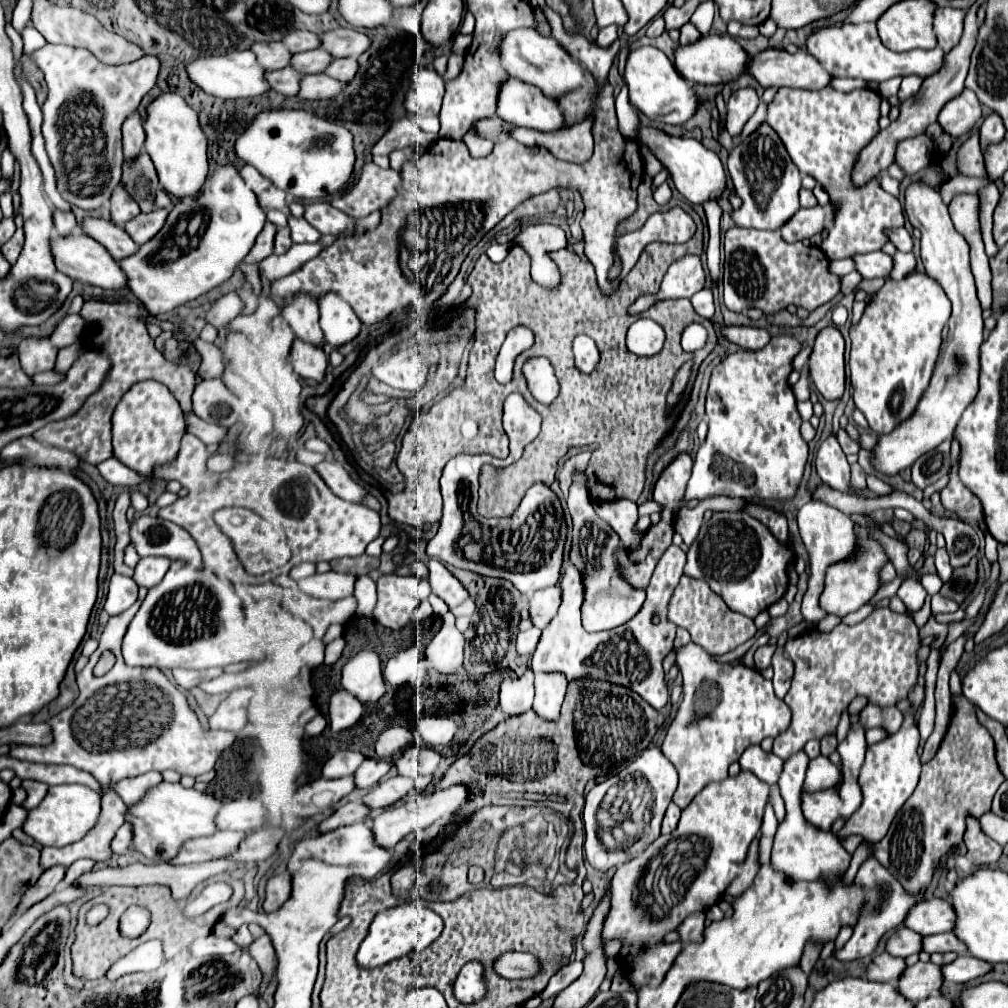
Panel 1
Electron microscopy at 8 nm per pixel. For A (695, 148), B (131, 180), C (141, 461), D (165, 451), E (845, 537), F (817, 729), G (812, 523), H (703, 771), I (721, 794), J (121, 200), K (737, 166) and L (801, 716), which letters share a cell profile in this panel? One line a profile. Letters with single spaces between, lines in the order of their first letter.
A
B
C D
E G
F L
H
I
J
K

